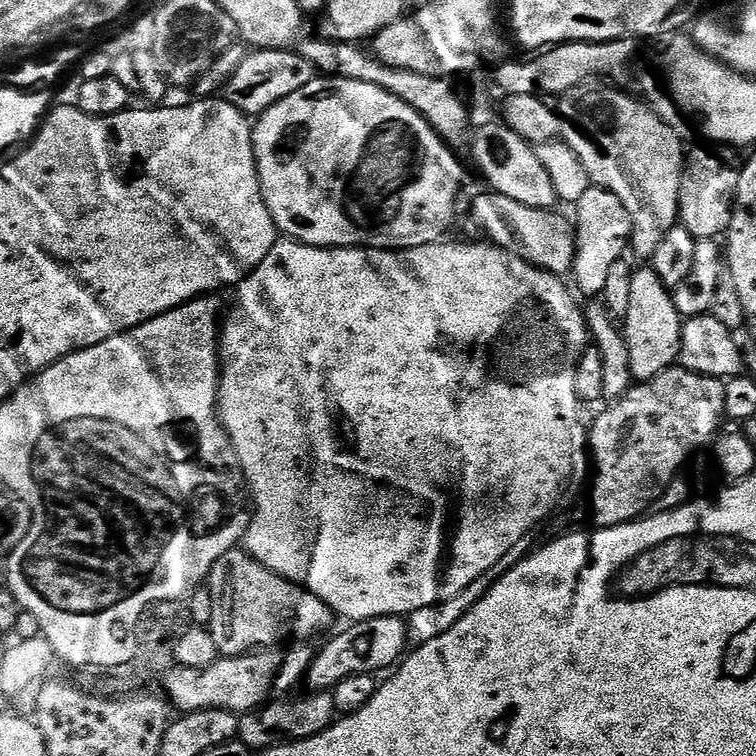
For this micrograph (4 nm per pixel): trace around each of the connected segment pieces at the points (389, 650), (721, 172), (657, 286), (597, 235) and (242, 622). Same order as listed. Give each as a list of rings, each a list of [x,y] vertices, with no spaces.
[[[379,616],[353,623],[345,632],[338,633],[321,652],[319,649],[313,655],[306,677],[307,687],[314,692],[327,692],[347,676],[379,674],[383,668],[391,669],[405,655],[408,647],[403,616]]]
[[[696,146],[687,153],[684,177],[680,179],[680,218],[686,230],[698,240],[715,240],[728,231],[732,217],[732,204],[736,201],[736,187],[740,168],[719,156],[712,146]]]
[[[650,266],[637,267],[630,278],[630,310],[622,317],[633,381],[647,382],[679,361],[684,326],[685,321],[672,301],[672,292],[662,278]]]
[[[589,186],[582,198],[574,205],[576,220],[576,262],[571,275],[576,276],[575,287],[585,292],[588,298],[599,297],[605,290],[607,273],[616,260],[623,259],[630,246],[632,223],[620,199],[605,188]]]
[[[237,546],[229,550],[226,554],[222,554],[222,558],[218,558],[218,562],[214,562],[212,572],[208,575],[206,587],[210,592],[210,598],[213,599],[213,617],[207,624],[208,633],[214,638],[214,646],[218,646],[221,657],[226,656],[245,656],[247,652],[255,652],[260,649],[274,648],[283,645],[288,641],[308,642],[313,638],[311,636],[320,636],[332,624],[332,616],[334,610],[330,606],[326,606],[326,602],[322,602],[322,598],[318,598],[313,592],[309,592],[303,584],[293,584],[292,581],[282,578],[278,574],[274,574],[274,570],[266,570],[266,566],[262,566],[262,562],[258,562],[251,554],[244,551],[243,547]]]

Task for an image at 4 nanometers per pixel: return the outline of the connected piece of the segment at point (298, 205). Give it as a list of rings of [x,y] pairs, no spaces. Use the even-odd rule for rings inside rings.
[[[324,76],[311,80],[298,94],[290,94],[290,98],[282,98],[270,110],[266,110],[255,121],[252,130],[252,145],[256,169],[260,179],[262,198],[270,210],[270,218],[274,218],[277,233],[299,244],[309,244],[315,248],[425,248],[428,244],[438,244],[452,228],[452,219],[456,216],[456,199],[460,196],[460,187],[464,184],[464,168],[455,151],[445,144],[442,137],[435,132],[418,114],[418,110],[410,110],[406,102],[394,98],[386,90],[378,86],[370,86],[370,82],[354,82],[337,76]]]

